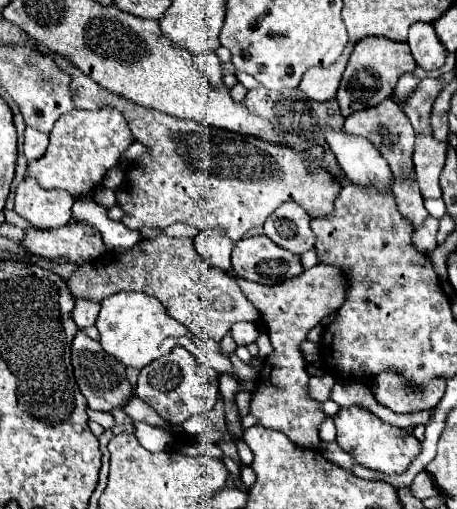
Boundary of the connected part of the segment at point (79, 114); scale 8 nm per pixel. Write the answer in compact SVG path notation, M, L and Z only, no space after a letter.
M108 107L100 111L74 109L54 125L48 151L42 159L28 165L28 177L38 179L46 189L64 189L74 197L86 195L102 185L104 173L120 163L122 153L130 143L134 143L134 137L130 135L130 127L120 111Z

